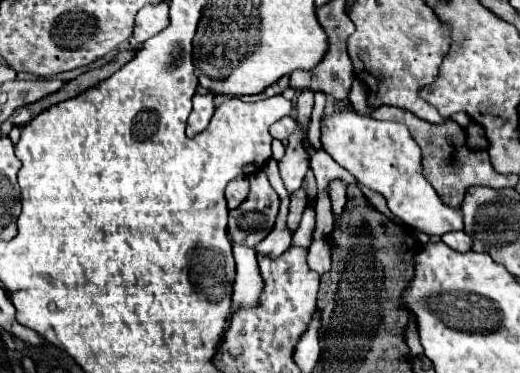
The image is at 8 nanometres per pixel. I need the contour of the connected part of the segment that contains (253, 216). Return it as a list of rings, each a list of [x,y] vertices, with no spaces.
[[[254,172],[248,176],[250,194],[248,198],[228,214],[228,232],[234,244],[244,244],[254,248],[268,232],[278,216],[278,196],[270,188],[264,172]]]

